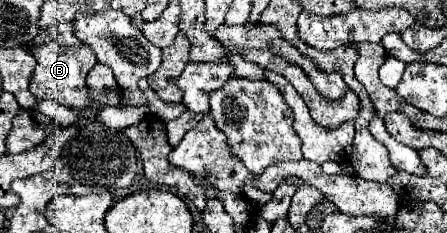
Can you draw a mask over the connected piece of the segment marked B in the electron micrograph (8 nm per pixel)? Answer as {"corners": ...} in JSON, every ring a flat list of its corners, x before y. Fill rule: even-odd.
{"corners":[[48,42,48,44,42,44,40,48,34,46,30,52,38,60,32,82,30,82,30,90,34,96,38,96,40,100,56,100,56,102,60,102,68,108,74,108,74,110,88,110,90,108,92,98,88,96,86,74,98,62,92,48,82,44,78,50,74,50,74,48,60,48,56,42]]}

